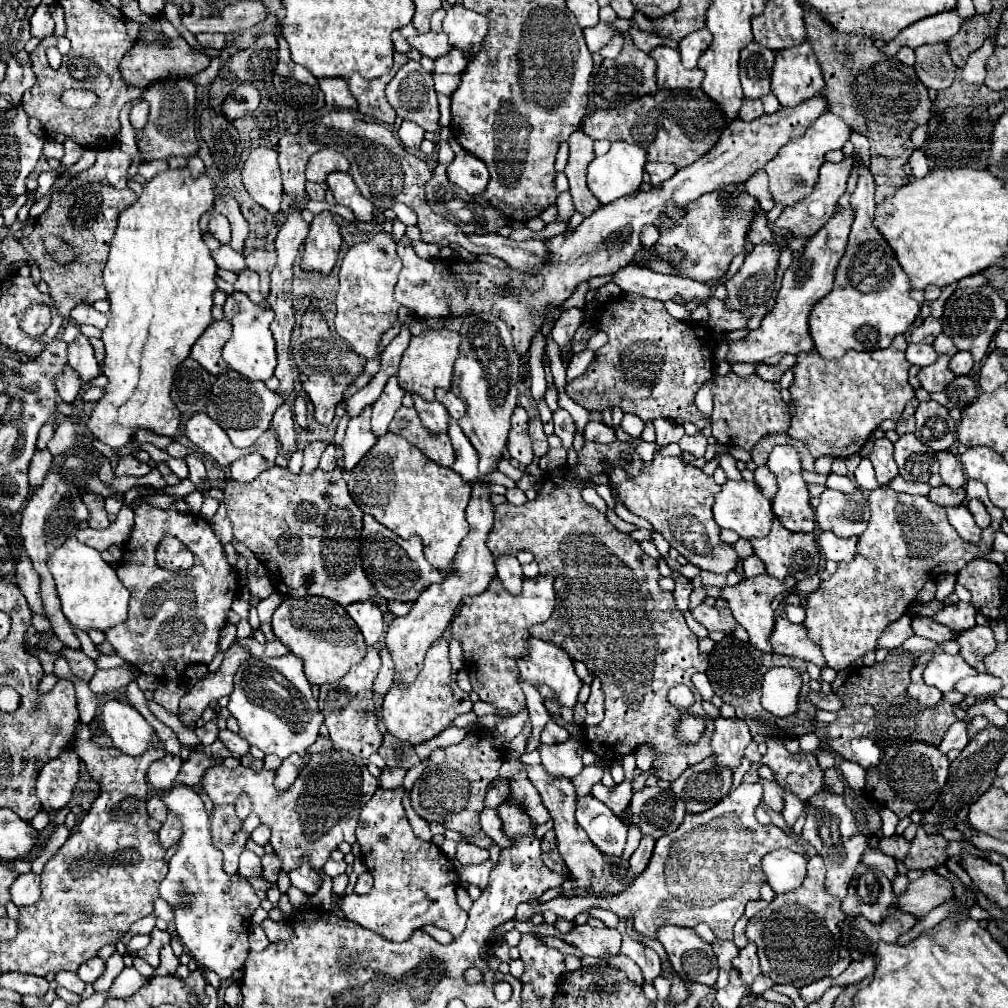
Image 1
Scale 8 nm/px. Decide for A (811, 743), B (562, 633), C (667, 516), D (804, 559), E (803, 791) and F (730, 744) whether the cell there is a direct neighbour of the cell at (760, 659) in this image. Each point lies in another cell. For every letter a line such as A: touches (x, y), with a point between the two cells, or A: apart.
A: touches (806, 732)
B: touches (707, 662)
C: apart
D: apart
E: touches (774, 737)
F: touches (746, 724)

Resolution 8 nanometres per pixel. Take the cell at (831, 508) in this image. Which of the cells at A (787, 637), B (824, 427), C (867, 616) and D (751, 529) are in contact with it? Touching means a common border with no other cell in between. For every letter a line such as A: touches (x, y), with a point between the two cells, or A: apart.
A: apart
B: apart
C: touches (869, 515)
D: apart

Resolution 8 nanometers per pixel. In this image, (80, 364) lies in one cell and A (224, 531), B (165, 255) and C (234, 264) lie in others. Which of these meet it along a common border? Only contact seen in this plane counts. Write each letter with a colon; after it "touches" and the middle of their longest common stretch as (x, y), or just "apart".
A: apart
B: touches (100, 366)
C: apart

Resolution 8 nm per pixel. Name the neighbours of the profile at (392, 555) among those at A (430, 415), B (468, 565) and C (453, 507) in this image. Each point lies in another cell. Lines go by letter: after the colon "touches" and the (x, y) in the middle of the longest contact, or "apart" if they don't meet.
A: apart
B: touches (428, 586)
C: touches (407, 538)

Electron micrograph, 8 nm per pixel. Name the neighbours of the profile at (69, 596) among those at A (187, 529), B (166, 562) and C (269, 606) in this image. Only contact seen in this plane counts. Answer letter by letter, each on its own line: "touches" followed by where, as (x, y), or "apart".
A: touches (128, 602)
B: apart
C: apart

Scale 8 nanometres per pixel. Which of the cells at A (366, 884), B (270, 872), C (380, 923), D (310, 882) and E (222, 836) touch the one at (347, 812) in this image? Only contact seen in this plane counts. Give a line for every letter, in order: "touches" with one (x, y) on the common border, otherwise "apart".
A: apart
B: touches (278, 859)
C: touches (360, 812)
D: touches (305, 865)
E: touches (224, 803)

